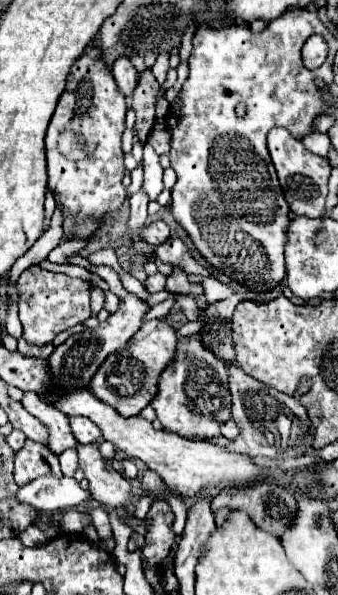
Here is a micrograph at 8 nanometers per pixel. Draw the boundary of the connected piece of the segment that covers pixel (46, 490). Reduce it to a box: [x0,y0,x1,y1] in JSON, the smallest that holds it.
[17,475,89,513]

